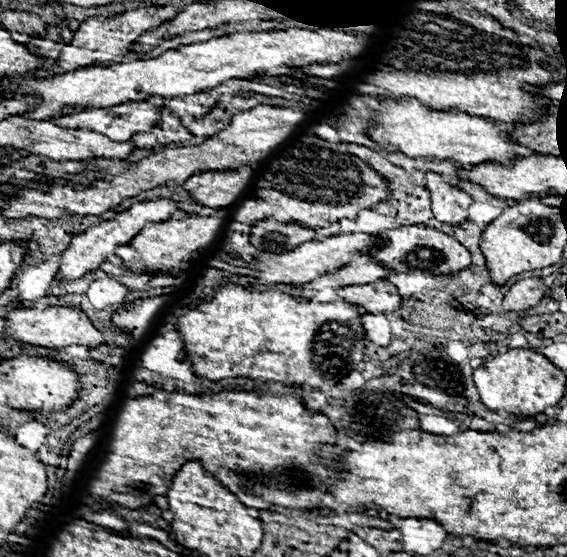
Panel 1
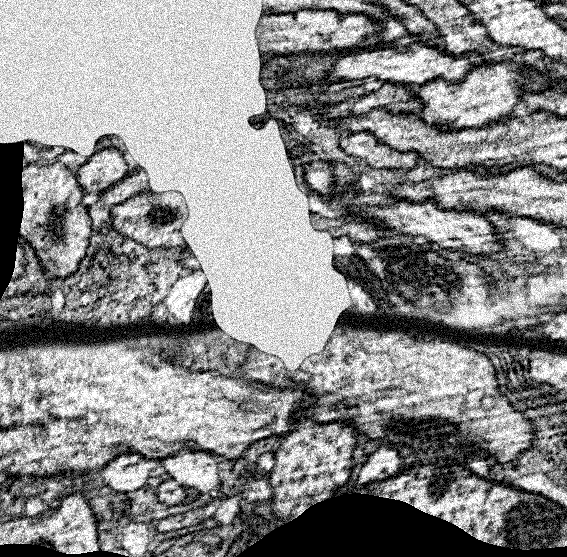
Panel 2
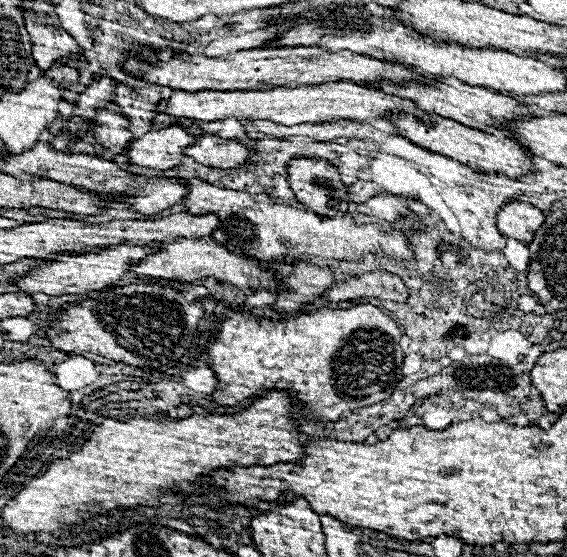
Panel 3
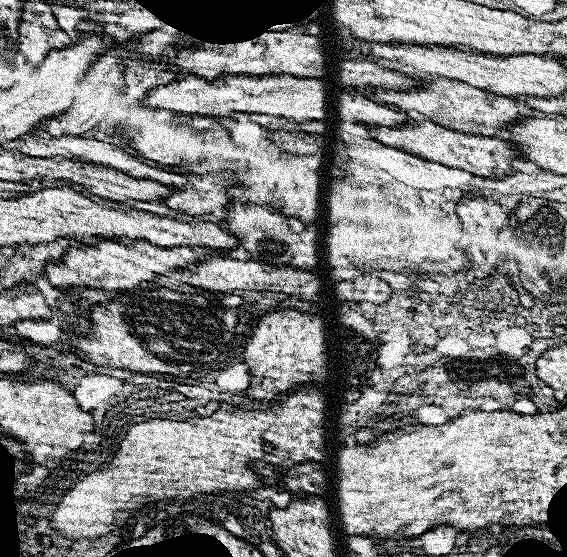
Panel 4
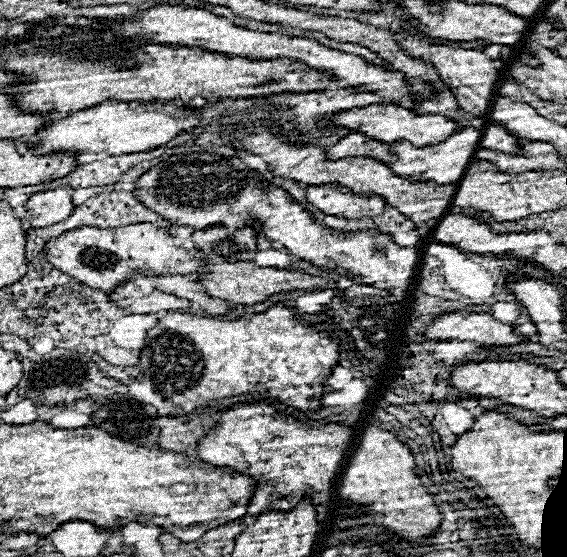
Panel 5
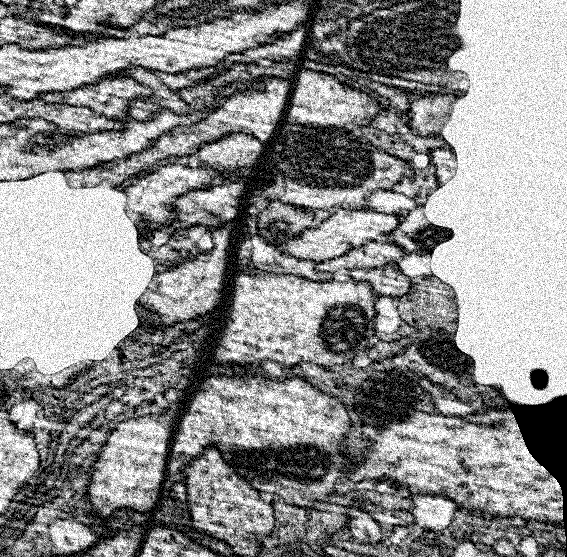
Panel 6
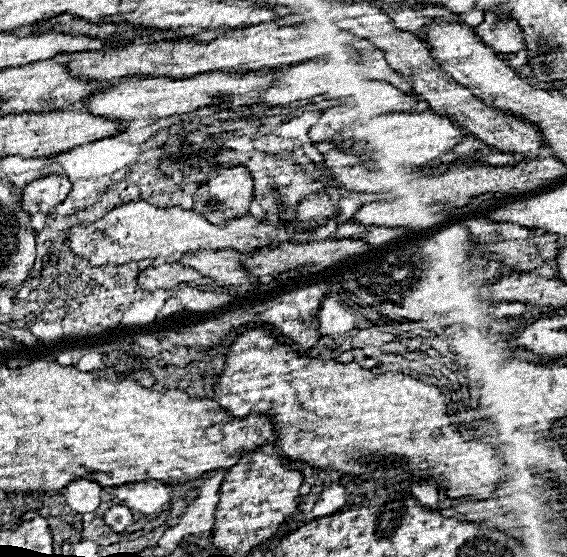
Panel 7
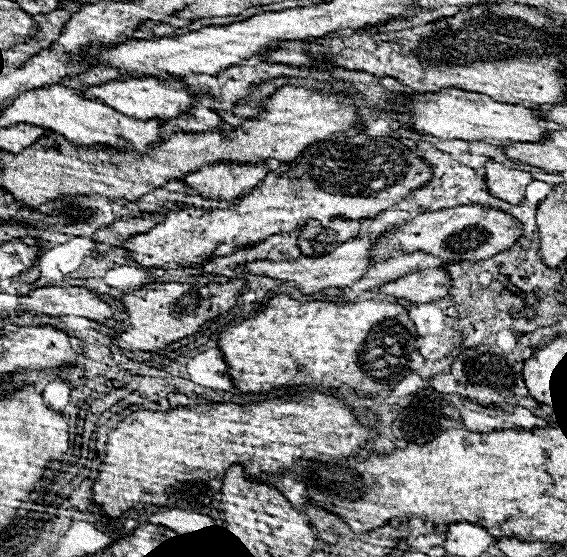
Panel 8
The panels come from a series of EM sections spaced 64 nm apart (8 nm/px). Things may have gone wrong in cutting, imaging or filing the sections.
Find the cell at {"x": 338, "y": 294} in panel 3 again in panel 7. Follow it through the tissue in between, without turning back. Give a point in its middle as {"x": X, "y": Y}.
{"x": 164, "y": 278}

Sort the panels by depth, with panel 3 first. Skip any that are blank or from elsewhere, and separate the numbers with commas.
3, 4, 7, 2, 5, 8, 1, 6

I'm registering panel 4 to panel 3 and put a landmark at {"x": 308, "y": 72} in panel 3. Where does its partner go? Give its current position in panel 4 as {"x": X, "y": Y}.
{"x": 314, "y": 67}

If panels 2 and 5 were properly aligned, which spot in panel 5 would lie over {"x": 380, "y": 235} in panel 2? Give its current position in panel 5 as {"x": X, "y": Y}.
{"x": 359, "y": 289}

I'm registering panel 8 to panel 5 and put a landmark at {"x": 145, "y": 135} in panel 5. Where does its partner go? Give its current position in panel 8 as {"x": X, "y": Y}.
{"x": 416, "y": 120}

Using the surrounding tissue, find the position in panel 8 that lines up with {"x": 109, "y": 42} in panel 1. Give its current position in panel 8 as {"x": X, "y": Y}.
{"x": 123, "y": 14}

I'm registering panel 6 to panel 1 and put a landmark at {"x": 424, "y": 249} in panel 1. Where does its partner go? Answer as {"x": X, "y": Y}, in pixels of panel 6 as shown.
{"x": 428, "y": 230}

